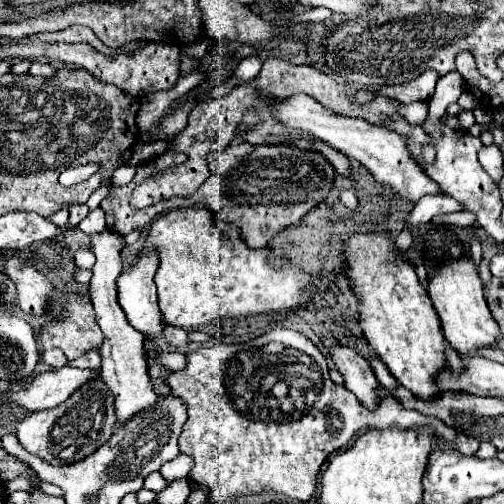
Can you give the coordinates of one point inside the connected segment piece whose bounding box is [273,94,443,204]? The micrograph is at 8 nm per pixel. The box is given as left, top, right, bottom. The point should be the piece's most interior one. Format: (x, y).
(383, 152)

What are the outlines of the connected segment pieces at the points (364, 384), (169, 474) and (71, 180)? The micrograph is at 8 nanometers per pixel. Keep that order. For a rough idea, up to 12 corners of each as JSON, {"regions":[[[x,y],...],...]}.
{"regions":[[[333,346],[331,358],[365,408],[381,398],[371,364],[353,348]],[[185,454],[161,466],[167,482],[189,478],[193,460]],[[97,164],[67,168],[59,182],[73,186],[95,174]]]}

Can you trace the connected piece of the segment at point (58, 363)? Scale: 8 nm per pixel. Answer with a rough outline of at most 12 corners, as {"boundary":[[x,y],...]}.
{"boundary":[[45,350],[43,360],[51,368],[67,366],[61,350]]}

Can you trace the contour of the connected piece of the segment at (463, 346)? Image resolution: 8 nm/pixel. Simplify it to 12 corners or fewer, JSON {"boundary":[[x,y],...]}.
{"boundary":[[469,258],[429,278],[443,334],[469,358],[499,326]]}

